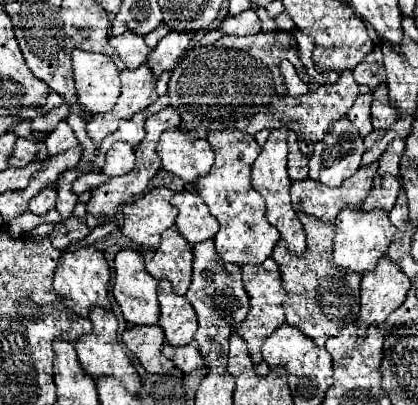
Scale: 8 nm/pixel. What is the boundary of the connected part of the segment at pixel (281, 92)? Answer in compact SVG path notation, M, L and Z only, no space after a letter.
M283 31L267 37L221 37L211 47L195 47L169 79L169 105L181 111L181 127L187 127L197 137L205 137L207 131L227 127L255 135L261 129L277 129L287 125L287 129L293 129L305 145L301 151L311 155L311 143L321 141L325 131L329 131L329 127L353 107L359 95L359 85L355 83L351 71L343 71L339 81L323 85L305 75L305 71L297 71L303 83L307 83L309 93L303 97L291 97L281 79L281 59L289 59L295 67L299 67L295 41L291 35L285 39Z

